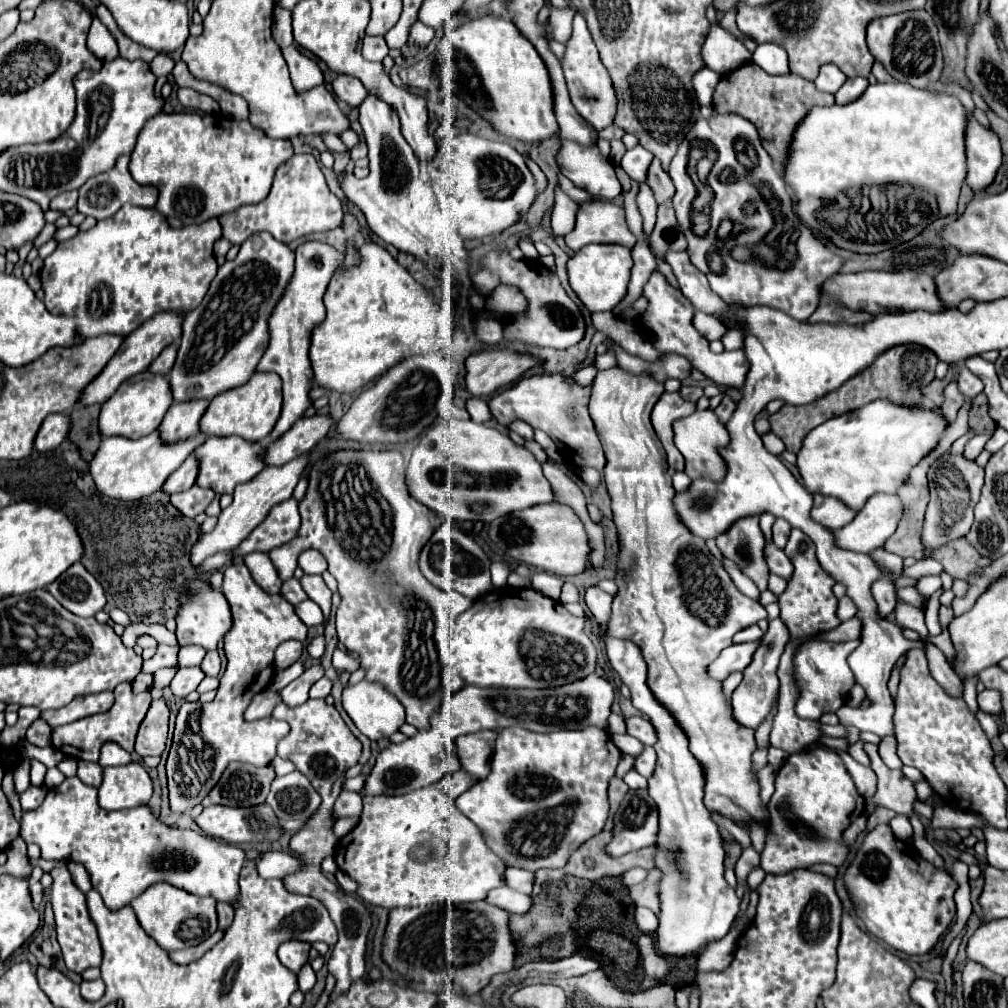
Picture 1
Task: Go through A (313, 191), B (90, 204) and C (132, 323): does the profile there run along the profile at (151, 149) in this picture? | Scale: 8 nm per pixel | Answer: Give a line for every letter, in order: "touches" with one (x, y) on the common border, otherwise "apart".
A: touches (267, 193)
B: touches (141, 183)
C: touches (200, 222)

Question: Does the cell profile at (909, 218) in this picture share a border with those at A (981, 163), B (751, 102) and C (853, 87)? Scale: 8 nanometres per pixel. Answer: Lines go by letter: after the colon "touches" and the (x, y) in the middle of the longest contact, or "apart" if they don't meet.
A: touches (965, 147)
B: touches (797, 127)
C: touches (853, 100)

